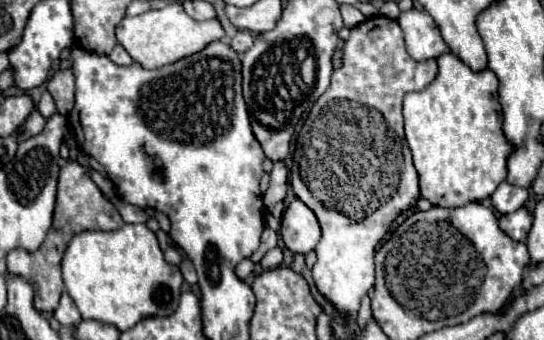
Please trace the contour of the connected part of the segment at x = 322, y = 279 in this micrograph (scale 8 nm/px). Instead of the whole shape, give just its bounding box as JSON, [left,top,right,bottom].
[290,17,438,321]

